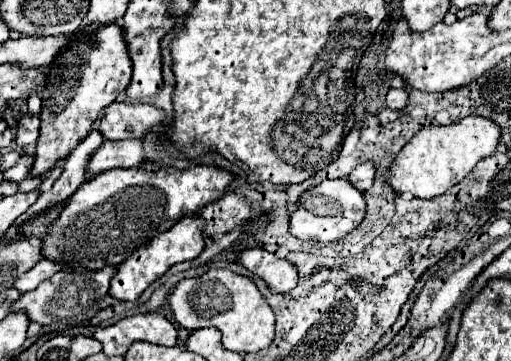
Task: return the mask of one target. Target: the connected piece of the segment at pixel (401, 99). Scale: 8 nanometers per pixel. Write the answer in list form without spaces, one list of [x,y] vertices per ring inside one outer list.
[[[391,88],[389,92],[387,92],[387,106],[391,108],[391,110],[403,110],[405,106],[407,106],[407,92],[403,90],[403,88]]]

